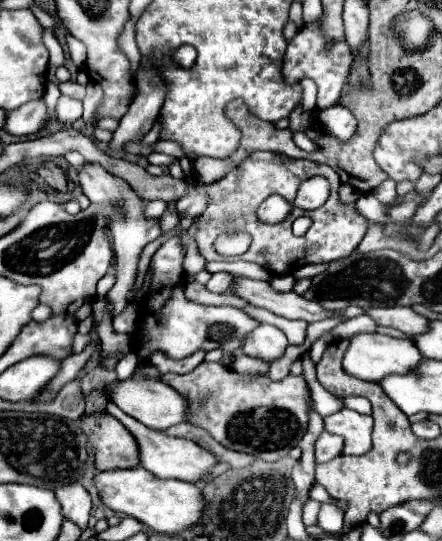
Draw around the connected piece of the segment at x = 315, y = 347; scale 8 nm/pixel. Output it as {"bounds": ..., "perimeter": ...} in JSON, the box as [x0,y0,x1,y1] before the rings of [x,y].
{"bounds":[310,333,334,364],"perimeter":[[[327,333],[325,336],[319,338],[310,348],[310,357],[315,364],[321,360],[322,355],[329,344],[334,341],[333,336]]]}

